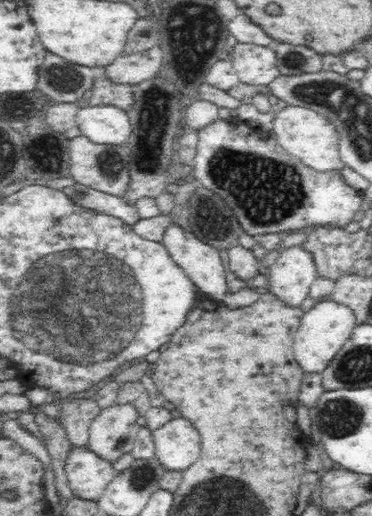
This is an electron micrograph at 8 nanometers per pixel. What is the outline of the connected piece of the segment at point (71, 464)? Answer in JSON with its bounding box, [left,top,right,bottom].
[64,444,117,500]

